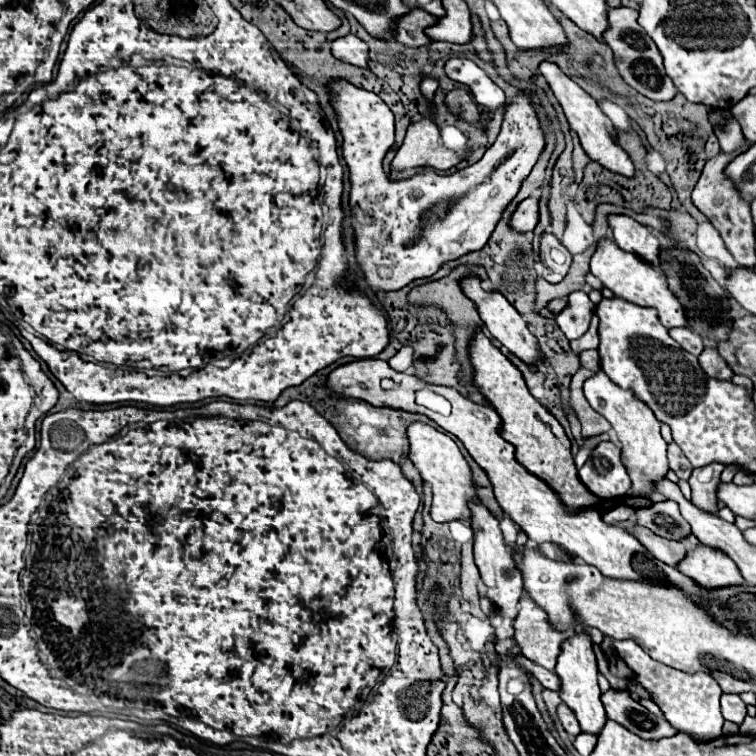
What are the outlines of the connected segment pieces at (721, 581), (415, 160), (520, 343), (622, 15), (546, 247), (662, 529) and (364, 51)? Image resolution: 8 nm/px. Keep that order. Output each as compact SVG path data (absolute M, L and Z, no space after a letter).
M698 544L690 552L686 552L676 568L682 574L694 578L704 588L744 584L736 564L722 550L718 552L718 548L706 544Z
M420 120L410 124L402 146L398 148L392 170L402 172L408 168L434 168L448 170L462 158L448 150L440 138L440 130L432 120Z
M474 274L460 278L460 288L476 304L476 310L478 310L486 330L502 346L506 346L510 352L514 352L518 358L522 358L526 364L536 364L542 358L542 354L538 352L538 346L536 346L536 338L534 338L534 334L530 334L526 320L518 314L518 310L506 300L506 296L502 292L498 292L498 290L484 290L482 288L482 280L478 276L474 276Z
M610 8L608 12L608 28L604 30L604 42L614 52L614 62L624 78L626 84L630 84L640 94L648 96L650 100L670 100L676 94L676 88L672 80L666 76L662 66L662 56L656 48L656 44L650 40L650 36L644 32L644 28L636 22L638 12L632 8Z
M544 232L540 240L540 262L544 266L542 276L548 282L560 282L570 268L572 254L552 232Z
M670 500L654 502L648 508L638 508L636 518L638 518L638 524L650 528L658 536L678 540L678 538L684 538L690 534L690 524L686 524L686 520L682 520L678 504L670 502Z
M354 34L332 40L332 54L338 60L354 66L368 66L368 46Z

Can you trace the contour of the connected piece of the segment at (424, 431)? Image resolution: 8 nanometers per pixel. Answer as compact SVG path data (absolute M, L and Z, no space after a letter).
M412 422L406 428L408 440L410 440L410 460L412 464L418 468L420 476L424 482L430 484L432 488L432 506L430 506L430 514L436 522L450 522L450 520L458 520L458 518L470 518L470 508L468 502L476 500L478 494L474 490L472 484L472 474L470 474L470 466L466 464L458 444L442 430L422 424L422 422Z

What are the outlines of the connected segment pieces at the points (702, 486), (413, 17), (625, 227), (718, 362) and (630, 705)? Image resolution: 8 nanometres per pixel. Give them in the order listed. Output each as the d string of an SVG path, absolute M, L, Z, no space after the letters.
M712 462L708 466L702 468L694 468L690 474L690 486L692 486L692 500L694 504L698 504L698 508L706 508L708 512L716 512L716 496L714 496L714 488L718 486L720 480L720 472L722 472L722 464Z
M412 8L410 12L406 12L404 16L400 16L396 20L396 26L398 30L394 30L394 38L406 46L414 46L414 48L420 48L424 44L430 42L428 36L424 36L424 28L428 24L434 24L436 18L420 8Z
M610 214L608 226L612 228L612 236L622 250L634 252L642 256L646 262L658 266L660 240L654 234L650 234L646 226L624 214Z
M704 348L702 354L698 356L698 362L700 362L702 370L710 378L716 378L716 380L732 380L732 376L734 376L734 372L726 364L726 360L718 354L716 348Z
M610 688L606 694L606 716L646 740L660 740L678 732L674 726L670 726L670 722L654 716L648 708L634 700L628 690Z

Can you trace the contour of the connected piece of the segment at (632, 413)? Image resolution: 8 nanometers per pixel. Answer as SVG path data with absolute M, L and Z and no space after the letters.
M598 370L594 376L586 378L584 396L590 406L612 424L618 440L622 442L622 462L632 478L632 494L638 496L652 492L652 482L668 472L666 440L660 434L660 422L654 412L634 394L632 388L620 388L614 384L604 370Z

